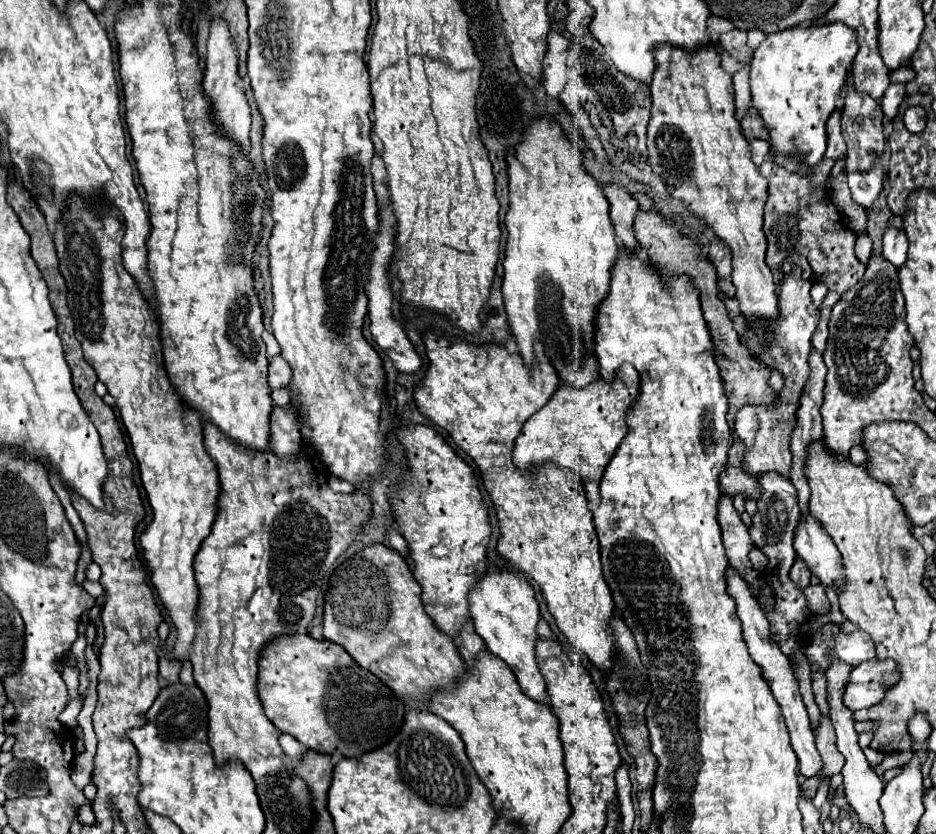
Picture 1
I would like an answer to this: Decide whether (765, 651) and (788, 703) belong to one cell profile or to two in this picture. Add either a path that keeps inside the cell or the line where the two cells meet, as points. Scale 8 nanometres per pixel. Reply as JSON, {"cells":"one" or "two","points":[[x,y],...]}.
{"cells":"one","points":[[786,676]]}

